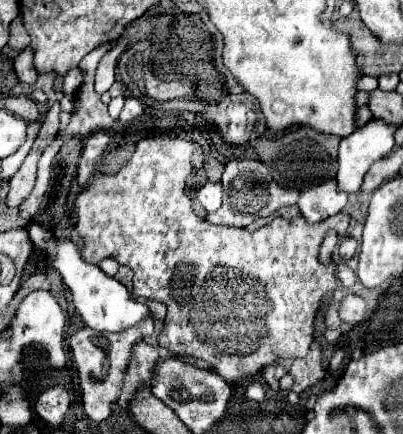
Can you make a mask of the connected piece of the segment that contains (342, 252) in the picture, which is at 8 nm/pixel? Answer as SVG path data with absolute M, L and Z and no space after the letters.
M345 236L345 238L341 240L341 244L339 244L339 256L341 256L341 258L353 258L353 254L355 254L355 248L357 248L357 242L355 242L355 238L351 238L351 236Z

